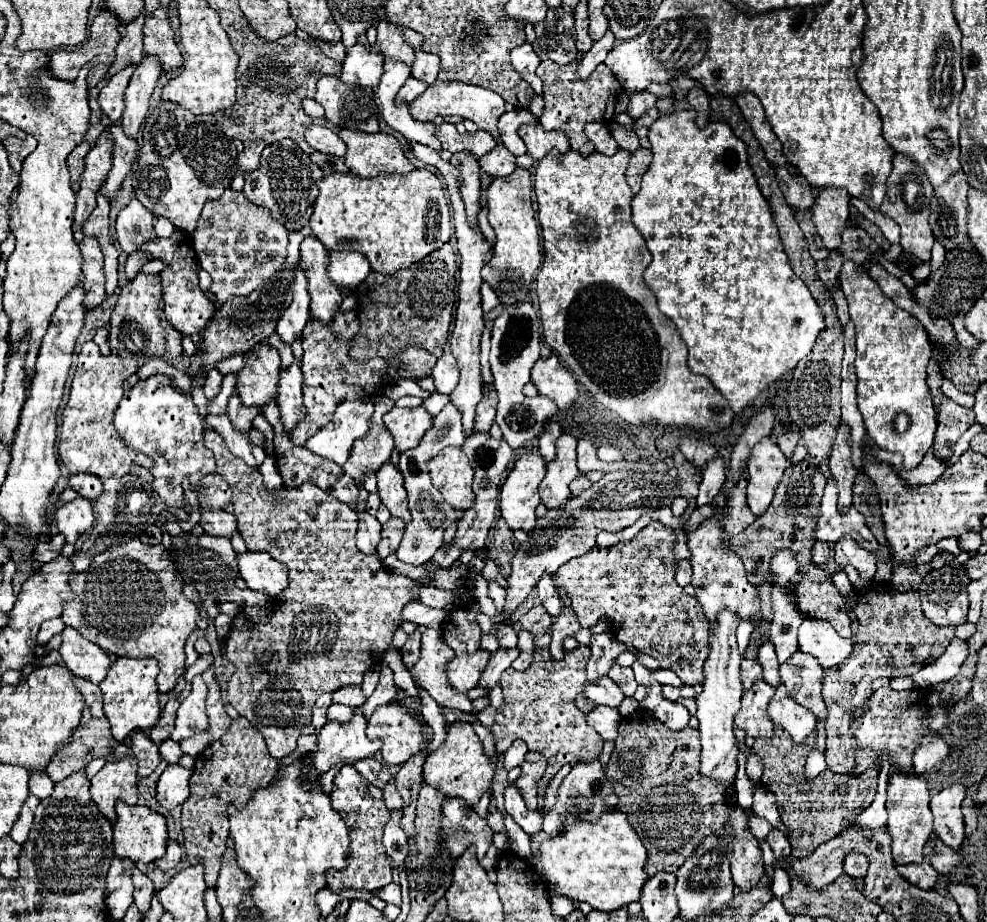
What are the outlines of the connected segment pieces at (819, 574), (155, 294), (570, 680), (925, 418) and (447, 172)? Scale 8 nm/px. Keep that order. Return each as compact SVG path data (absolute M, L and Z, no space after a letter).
M808 461L790 465L784 473L782 483L776 489L774 501L770 503L768 511L756 517L756 521L748 529L744 529L740 535L728 537L728 541L730 541L730 547L742 557L746 573L748 573L748 581L752 585L774 583L774 573L768 571L770 561L778 551L790 549L796 561L800 563L800 575L802 575L802 583L796 585L794 597L800 599L800 605L802 605L802 591L822 593L824 589L824 595L820 597L822 601L812 605L814 607L812 611L818 611L818 615L812 615L812 617L826 619L830 625L834 625L840 637L852 637L850 617L846 613L846 605L840 591L834 587L830 577L826 577L826 573L812 561L812 547L816 543L816 537L812 537L812 531L816 531L816 519L820 517L820 497L824 493L824 485L826 485L826 477L820 473L820 469L816 469Z
M138 273L134 281L122 287L118 303L110 317L110 335L108 345L118 357L136 357L136 359L172 359L182 353L180 345L182 335L168 323L164 317L164 299L162 285L158 275Z
M542 633L534 637L534 661L526 671L506 669L500 687L504 693L504 709L486 707L478 713L480 723L484 723L496 739L496 751L504 753L514 739L522 739L530 751L538 751L546 757L548 767L544 779L540 779L538 793L546 795L546 789L552 777L564 767L574 767L580 761L594 761L602 753L602 737L598 731L586 725L586 715L576 707L576 697L584 693L586 681L586 663L590 659L588 646L580 644L572 653L566 653L562 661L550 657L550 634Z
M846 261L840 271L840 289L846 295L850 307L850 319L856 325L856 375L858 375L858 409L864 417L864 427L868 437L884 451L900 453L906 471L918 467L924 453L934 443L936 431L936 411L926 385L926 365L932 355L932 345L928 343L928 333L924 325L912 317L908 311L894 305L878 287L874 279L868 277L864 267Z
M410 143L412 147L412 153L414 157L418 157L420 161L424 161L426 165L432 165L440 171L440 175L446 179L446 185L450 189L450 201L452 201L452 207L454 207L454 233L456 233L456 239L458 239L458 253L462 257L462 263L460 263L460 285L458 285L458 309L456 309L456 321L454 321L454 331L452 331L452 337L450 337L450 347L452 347L452 355L456 357L458 361L458 369L460 369L460 381L456 385L456 389L450 393L450 401L452 405L456 405L456 409L460 409L462 413L462 425L464 425L464 433L466 437L470 437L476 429L474 429L474 417L476 417L476 403L480 401L482 397L482 385L480 385L480 335L482 335L482 329L484 329L484 315L482 315L482 309L480 309L480 285L482 285L482 277L480 277L480 271L482 267L490 261L492 257L492 251L490 251L490 245L486 243L484 235L482 233L476 233L468 221L466 221L466 213L464 213L464 203L460 199L460 193L458 193L458 171L448 163L444 161L438 151L426 147L426 145L420 145L420 143Z

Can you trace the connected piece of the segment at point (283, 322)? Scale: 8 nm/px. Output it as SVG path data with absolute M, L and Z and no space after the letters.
M302 263L294 267L294 287L292 287L292 303L284 311L284 315L278 321L276 331L280 333L282 341L292 345L292 341L298 337L298 333L304 329L304 325L310 319L310 293L308 293L308 281Z

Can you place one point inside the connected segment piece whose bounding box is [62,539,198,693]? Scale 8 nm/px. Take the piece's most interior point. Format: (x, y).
(129, 600)

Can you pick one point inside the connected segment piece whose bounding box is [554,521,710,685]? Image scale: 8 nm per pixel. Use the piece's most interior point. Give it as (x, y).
(632, 583)

